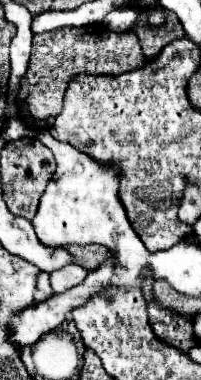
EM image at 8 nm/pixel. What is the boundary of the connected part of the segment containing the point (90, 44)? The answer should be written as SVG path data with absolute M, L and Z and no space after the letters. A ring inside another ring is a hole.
M104 24L82 28L66 26L34 36L28 72L18 90L18 116L28 128L52 128L62 110L62 94L72 74L108 74L118 76L146 64L138 36L134 32L112 32Z

